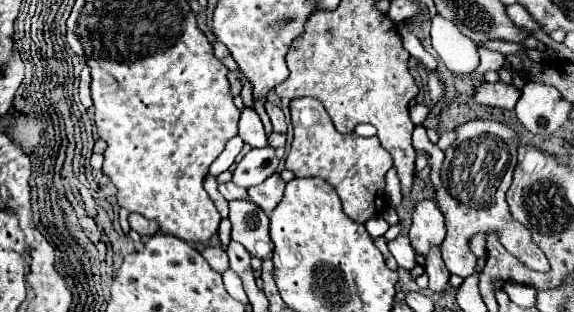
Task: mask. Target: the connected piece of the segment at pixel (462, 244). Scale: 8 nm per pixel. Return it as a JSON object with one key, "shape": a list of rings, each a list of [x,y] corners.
{"shape":[[[473,119],[457,127],[457,141],[445,151],[441,169],[443,187],[437,191],[437,205],[445,215],[447,237],[441,243],[441,255],[447,269],[459,277],[471,277],[477,269],[477,259],[469,249],[469,237],[475,233],[497,231],[503,247],[515,255],[523,265],[535,271],[547,271],[549,263],[543,251],[533,243],[529,229],[511,219],[505,203],[505,193],[513,179],[517,165],[519,137],[513,129],[497,121]]]}

